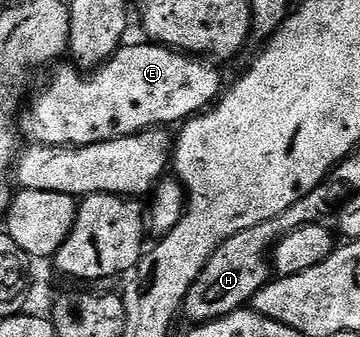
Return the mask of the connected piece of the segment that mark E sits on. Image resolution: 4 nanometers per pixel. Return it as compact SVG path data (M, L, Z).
M125 45L95 72L81 72L72 64L57 65L51 71L53 74L48 87L37 96L36 103L28 110L28 115L25 118L23 115L23 133L28 133L32 137L31 141L41 146L102 144L131 134L140 134L144 130L168 128L171 127L171 122L183 123L209 109L219 99L222 93L220 74L211 61L170 50L167 46L143 45Z

